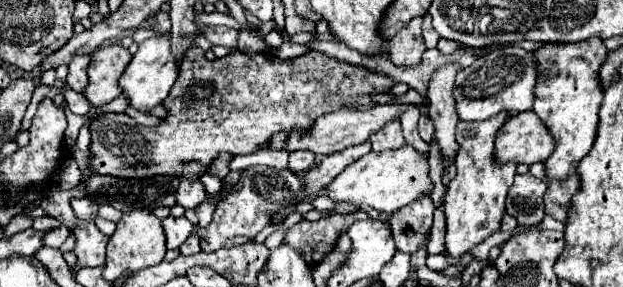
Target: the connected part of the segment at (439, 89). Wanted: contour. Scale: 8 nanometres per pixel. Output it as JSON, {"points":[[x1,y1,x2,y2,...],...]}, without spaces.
{"points":[[450,63,450,67,440,67,434,73,434,79,430,79,430,87,428,87,430,117,436,127,434,137,438,139,442,147,444,159,454,157,458,151,458,143,454,137,458,115,454,109,454,97,452,97,452,87,454,87,454,79,458,71,460,67,454,67,454,63]]}

